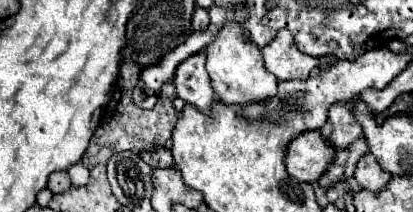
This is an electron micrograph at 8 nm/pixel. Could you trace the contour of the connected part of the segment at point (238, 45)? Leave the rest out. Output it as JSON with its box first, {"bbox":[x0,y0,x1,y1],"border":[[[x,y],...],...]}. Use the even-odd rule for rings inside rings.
{"bbox":[206,22,278,106],"border":[[[228,22],[228,26],[224,26],[220,30],[216,40],[208,46],[206,54],[208,54],[206,70],[210,74],[214,94],[222,104],[248,106],[254,102],[266,102],[276,96],[278,82],[276,82],[274,74],[270,74],[264,68],[262,52],[258,50],[258,46],[252,46],[250,42],[246,42],[244,30],[240,30],[240,26],[236,26],[236,22],[232,22],[232,24]]]}

